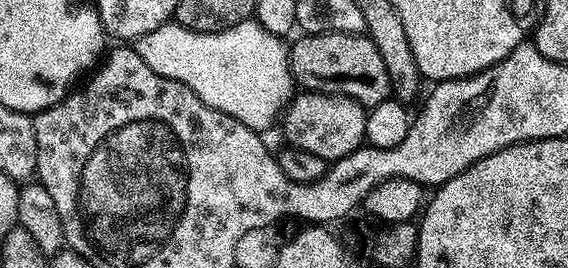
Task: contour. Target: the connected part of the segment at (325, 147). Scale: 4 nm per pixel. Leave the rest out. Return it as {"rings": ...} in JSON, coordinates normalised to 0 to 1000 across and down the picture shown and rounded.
{"rings":[[[535,336],[509,384],[496,433],[496,466],[500,463],[500,493],[507,504],[505,534],[512,549],[560,575],[560,590],[574,604],[590,604],[604,582],[614,582],[621,560],[643,534],[646,437],[641,392],[614,358]]]}

